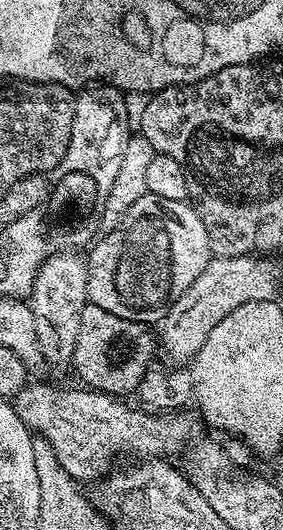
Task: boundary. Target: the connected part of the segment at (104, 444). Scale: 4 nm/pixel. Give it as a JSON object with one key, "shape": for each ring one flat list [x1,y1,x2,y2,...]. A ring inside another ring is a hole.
{"shape":[[35,382,17,393,16,412,30,431,51,442,59,464,80,484,104,479,110,473,113,457,124,450,138,454,141,460,161,460,173,456,169,454,180,455,194,437,193,418,185,414,189,412,150,412,136,405,128,406,128,401,112,394,88,388,56,390]]}

